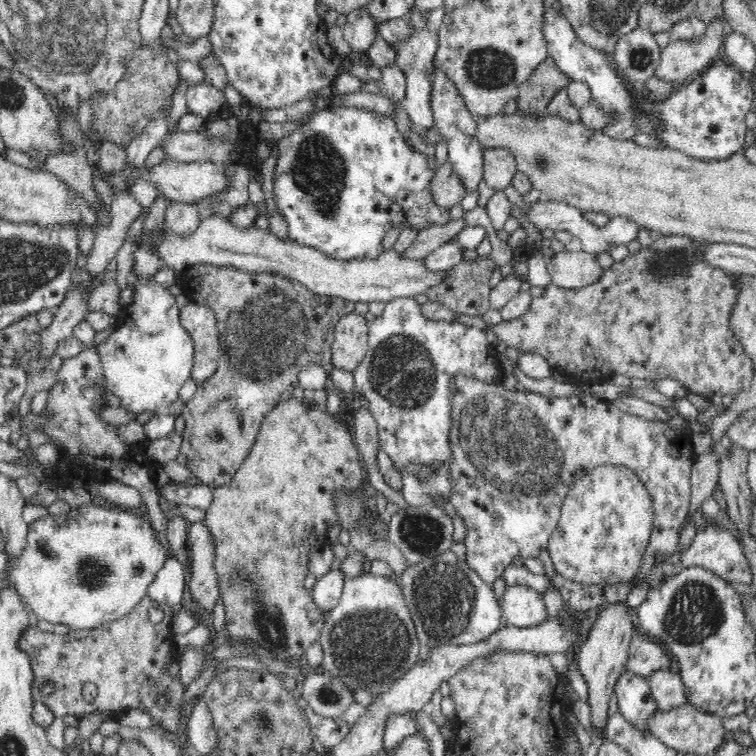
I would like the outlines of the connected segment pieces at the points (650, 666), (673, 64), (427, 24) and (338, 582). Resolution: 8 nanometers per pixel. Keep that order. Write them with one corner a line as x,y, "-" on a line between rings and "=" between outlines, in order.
647,634
631,635
629,657
625,668
630,673
648,678
652,671
670,669
672,665
671,657
664,646
656,641
654,644
654,639
650,639
648,642
647,636
=
714,19
707,24
700,39
670,40
666,47
661,48
660,62
654,75
674,85
685,84
710,65
727,32
726,22
=
412,6
407,16
410,16
412,21
418,21
418,30
402,44
402,50
396,51
395,64
398,64
407,79
406,94
404,94
404,100
400,104
413,124
428,131
432,126
435,126
435,122
433,110
429,103
430,83
426,76
428,76
429,61
433,60
438,48
438,28
442,22
442,13
424,12
=
328,570
317,577
311,595
321,612
330,612
339,603
344,586
344,576
341,570

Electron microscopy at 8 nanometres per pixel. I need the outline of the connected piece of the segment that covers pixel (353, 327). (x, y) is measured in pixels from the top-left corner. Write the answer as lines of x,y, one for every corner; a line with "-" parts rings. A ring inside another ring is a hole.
349,313
335,326
330,362
339,369
353,370
361,364
369,347
369,334
364,316

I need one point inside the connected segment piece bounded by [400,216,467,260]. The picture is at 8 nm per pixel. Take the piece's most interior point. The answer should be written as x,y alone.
427,241

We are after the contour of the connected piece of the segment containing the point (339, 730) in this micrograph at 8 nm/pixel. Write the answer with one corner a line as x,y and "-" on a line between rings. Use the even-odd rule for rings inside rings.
308,706
302,711
308,721
308,725
310,725
313,736
316,736
320,740
320,744
328,751
332,751
339,742
342,742
348,731
351,731
353,724
342,721
340,715
324,718
316,714

